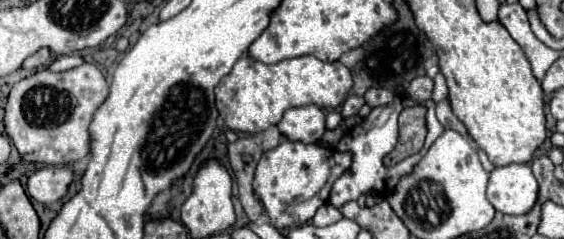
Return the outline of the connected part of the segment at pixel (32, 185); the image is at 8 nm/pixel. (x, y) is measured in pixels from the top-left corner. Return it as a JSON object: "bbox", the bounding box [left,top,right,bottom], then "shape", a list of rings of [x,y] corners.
{"bbox":[25,165,77,205],"shape":[[[51,165],[51,167],[43,167],[35,171],[31,179],[27,181],[25,189],[27,193],[31,193],[31,199],[49,205],[65,197],[69,191],[69,185],[75,179],[77,179],[77,173],[73,169]]]}

